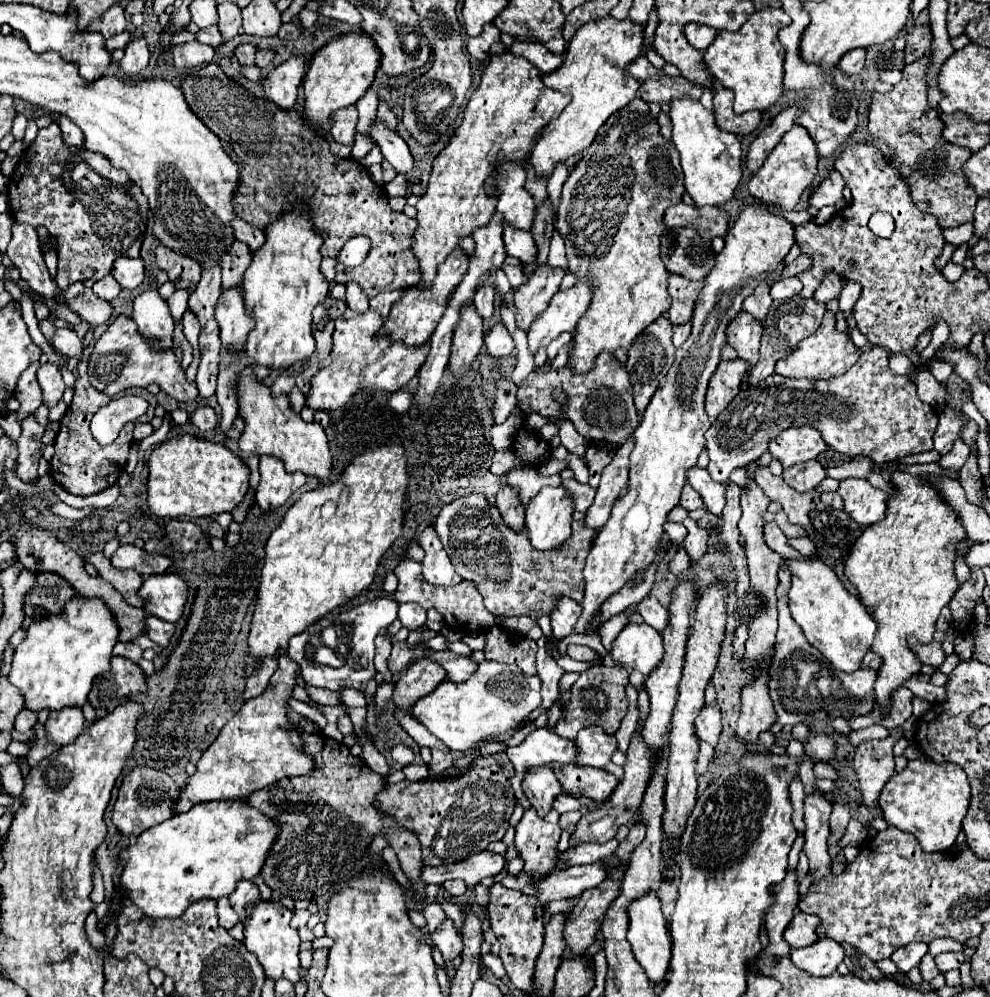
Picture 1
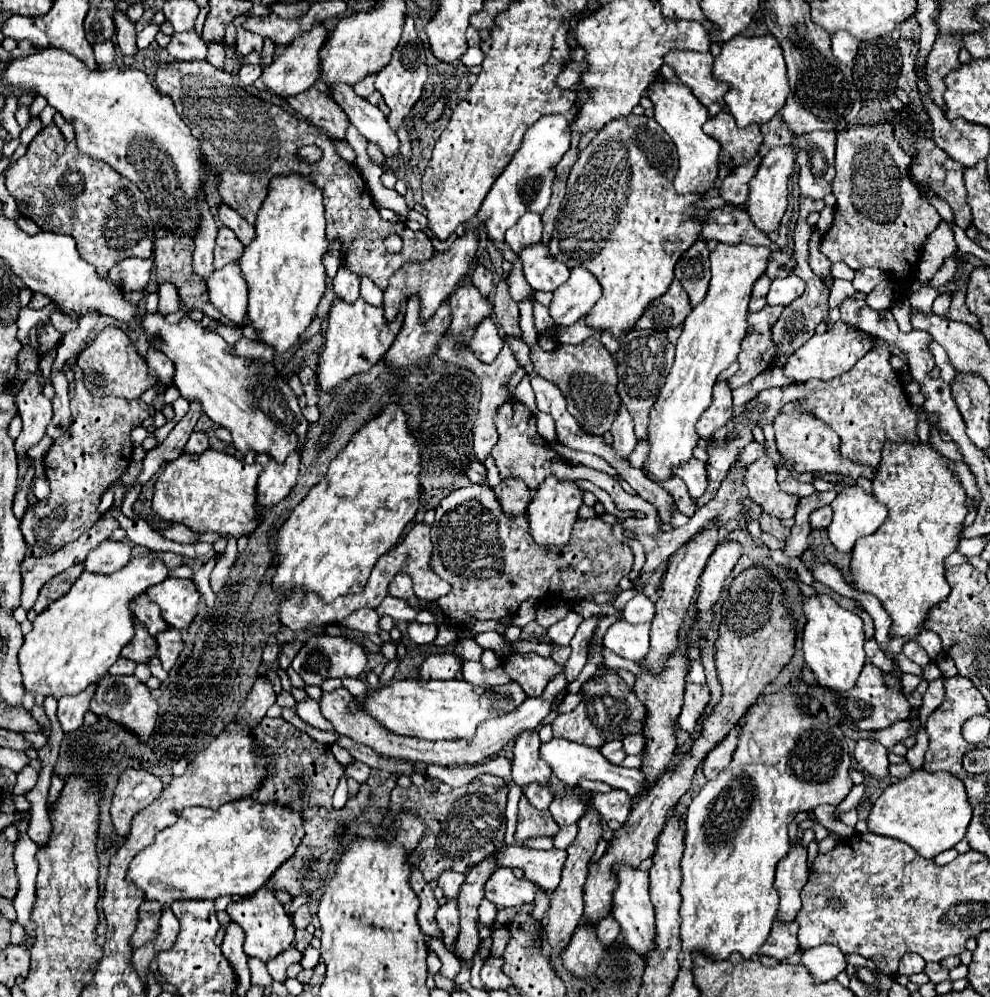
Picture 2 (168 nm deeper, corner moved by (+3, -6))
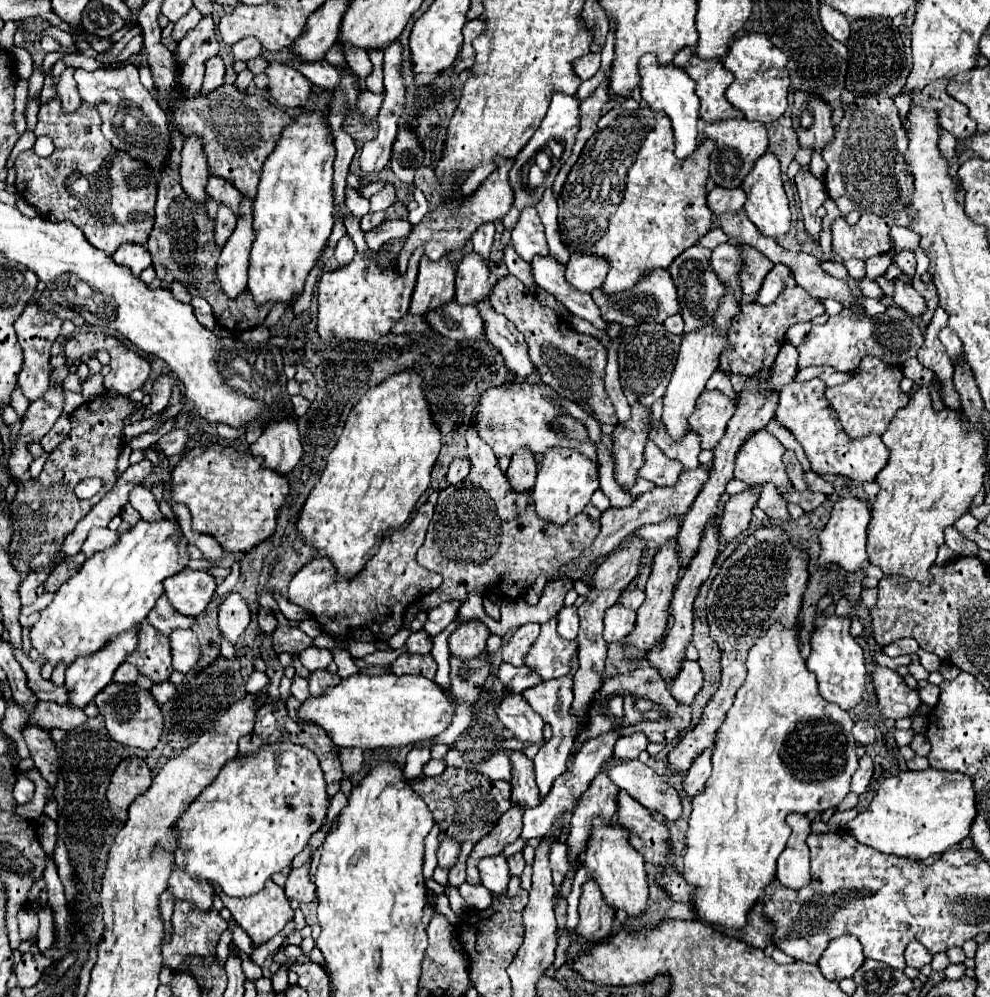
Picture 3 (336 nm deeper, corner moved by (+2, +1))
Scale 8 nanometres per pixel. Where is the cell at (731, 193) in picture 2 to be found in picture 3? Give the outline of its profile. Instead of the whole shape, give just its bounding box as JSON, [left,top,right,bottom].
[708,186,746,214]

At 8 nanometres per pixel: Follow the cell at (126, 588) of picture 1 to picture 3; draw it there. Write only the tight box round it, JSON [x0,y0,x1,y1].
[148,596,194,636]

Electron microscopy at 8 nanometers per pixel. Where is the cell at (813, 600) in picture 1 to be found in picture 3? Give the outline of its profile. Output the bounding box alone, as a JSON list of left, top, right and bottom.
[806,614,866,710]

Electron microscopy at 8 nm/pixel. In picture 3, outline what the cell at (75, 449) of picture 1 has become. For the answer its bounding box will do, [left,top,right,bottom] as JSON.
[10,394,136,574]

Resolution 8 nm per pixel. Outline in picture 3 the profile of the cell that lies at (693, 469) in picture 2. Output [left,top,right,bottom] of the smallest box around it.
[650,418,700,470]

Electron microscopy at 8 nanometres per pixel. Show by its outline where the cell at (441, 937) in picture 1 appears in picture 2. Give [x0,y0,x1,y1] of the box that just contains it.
[437,899,459,947]

